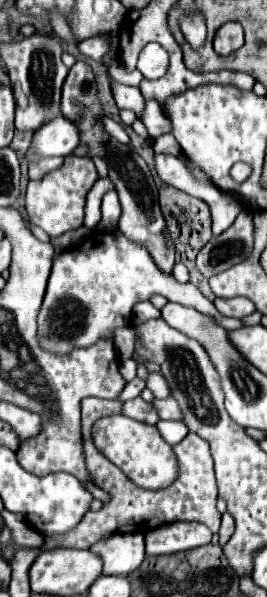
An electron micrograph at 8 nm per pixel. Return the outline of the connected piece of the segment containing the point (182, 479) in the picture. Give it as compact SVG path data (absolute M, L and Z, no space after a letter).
M83 398L81 400L81 434L83 434L83 452L85 452L87 470L91 474L93 484L109 494L109 502L103 504L103 508L99 512L87 512L83 516L83 520L79 522L79 528L75 528L75 532L71 532L71 536L61 536L59 540L45 540L43 550L51 550L57 546L91 548L91 544L95 544L101 538L101 534L105 534L105 532L111 532L111 534L145 532L145 530L153 530L163 524L173 524L173 522L181 522L181 520L201 522L213 534L219 532L221 512L215 506L217 484L215 484L213 458L211 458L209 444L203 438L189 432L179 444L173 446L173 452L175 452L177 464L179 464L179 474L171 486L161 488L161 490L147 490L147 488L133 484L123 474L121 468L111 464L107 458L103 458L103 454L99 454L97 448L93 448L93 440L91 440L93 422L105 416L121 414L122 405L123 403L118 399Z

